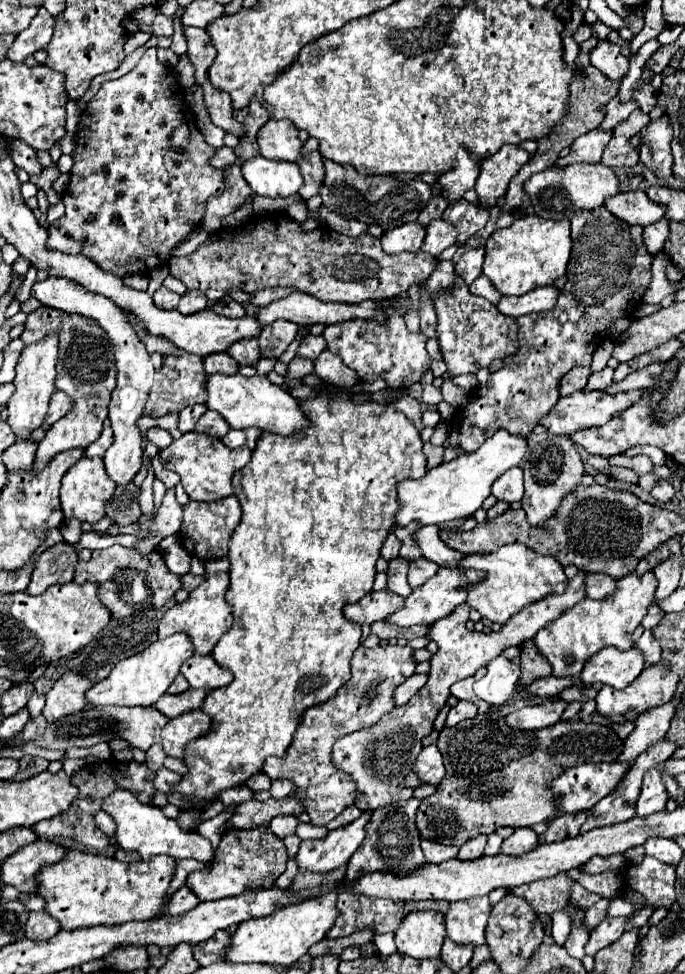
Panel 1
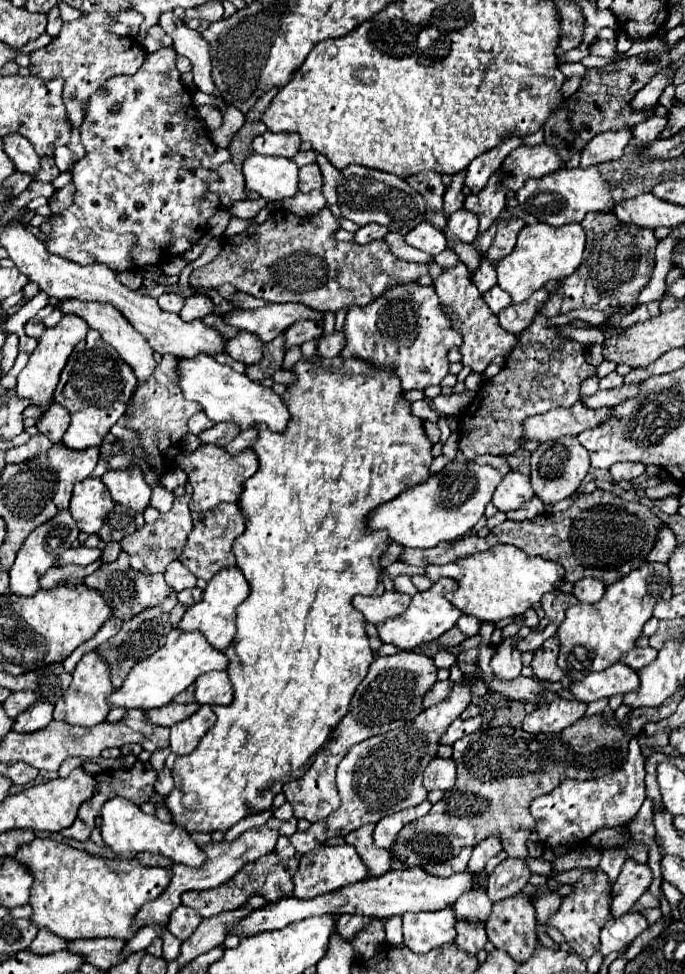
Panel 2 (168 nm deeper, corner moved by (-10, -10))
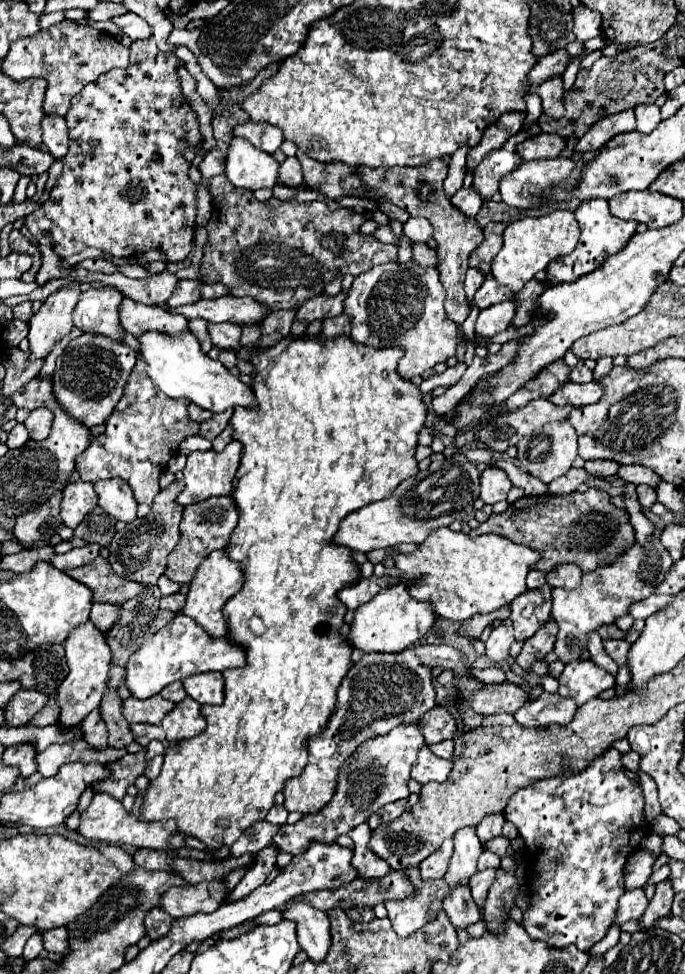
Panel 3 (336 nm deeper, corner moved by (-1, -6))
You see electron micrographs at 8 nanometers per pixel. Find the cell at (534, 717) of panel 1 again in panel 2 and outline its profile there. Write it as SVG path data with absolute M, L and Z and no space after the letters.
M555 698L547 706L541 706L525 716L523 730L531 734L541 732L561 732L579 718L583 718L587 704L583 702L571 702L563 698Z

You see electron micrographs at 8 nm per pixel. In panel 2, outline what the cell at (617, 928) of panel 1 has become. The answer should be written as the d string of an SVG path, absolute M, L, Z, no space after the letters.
M627 912L623 918L609 920L601 930L601 956L607 956L611 952L621 952L627 948L643 930L647 928L647 922L637 912Z

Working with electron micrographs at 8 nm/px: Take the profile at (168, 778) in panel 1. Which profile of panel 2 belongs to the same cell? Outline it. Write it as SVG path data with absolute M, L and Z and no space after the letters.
M163 768L163 770L159 772L157 782L155 782L155 792L161 794L161 796L167 796L171 790L173 790L173 776L171 776L171 770L169 770L169 768Z

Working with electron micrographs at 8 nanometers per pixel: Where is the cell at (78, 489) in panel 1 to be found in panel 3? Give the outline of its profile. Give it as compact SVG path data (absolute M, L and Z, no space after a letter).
M72 482L64 488L64 498L62 498L62 506L60 506L60 514L62 514L62 522L70 528L76 528L84 516L96 506L98 498L94 492L94 486L90 482Z

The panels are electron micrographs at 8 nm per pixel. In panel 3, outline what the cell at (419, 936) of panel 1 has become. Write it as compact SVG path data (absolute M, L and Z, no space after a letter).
M418 866L408 868L406 876L410 876L410 882L414 882L414 898L404 898L402 902L386 902L388 918L392 922L392 928L398 936L406 938L420 930L426 922L434 920L438 916L438 910L442 908L442 900L450 886L446 886L446 880L424 880L418 874Z

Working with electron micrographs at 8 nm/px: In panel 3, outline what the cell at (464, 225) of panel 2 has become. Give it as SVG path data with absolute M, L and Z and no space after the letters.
M470 186L470 188L460 188L454 196L452 196L452 204L458 206L468 218L474 218L482 206L482 196Z

